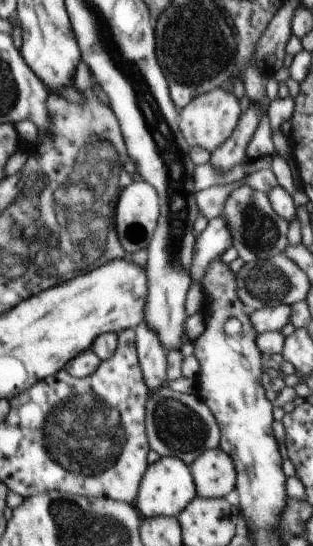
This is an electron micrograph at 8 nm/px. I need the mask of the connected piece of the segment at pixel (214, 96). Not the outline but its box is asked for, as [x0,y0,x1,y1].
[178,87,242,153]

